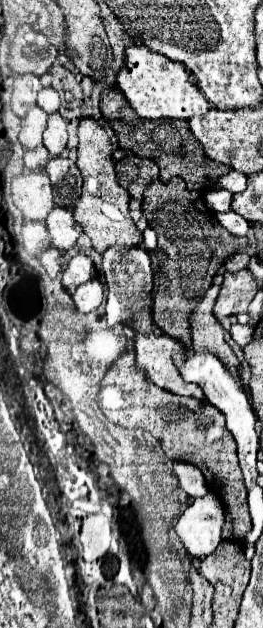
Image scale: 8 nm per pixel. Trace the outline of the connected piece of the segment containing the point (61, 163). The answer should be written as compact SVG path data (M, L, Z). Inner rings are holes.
M58 156L48 162L46 172L54 186L56 204L72 210L82 194L82 176L80 176L78 166L70 158Z

